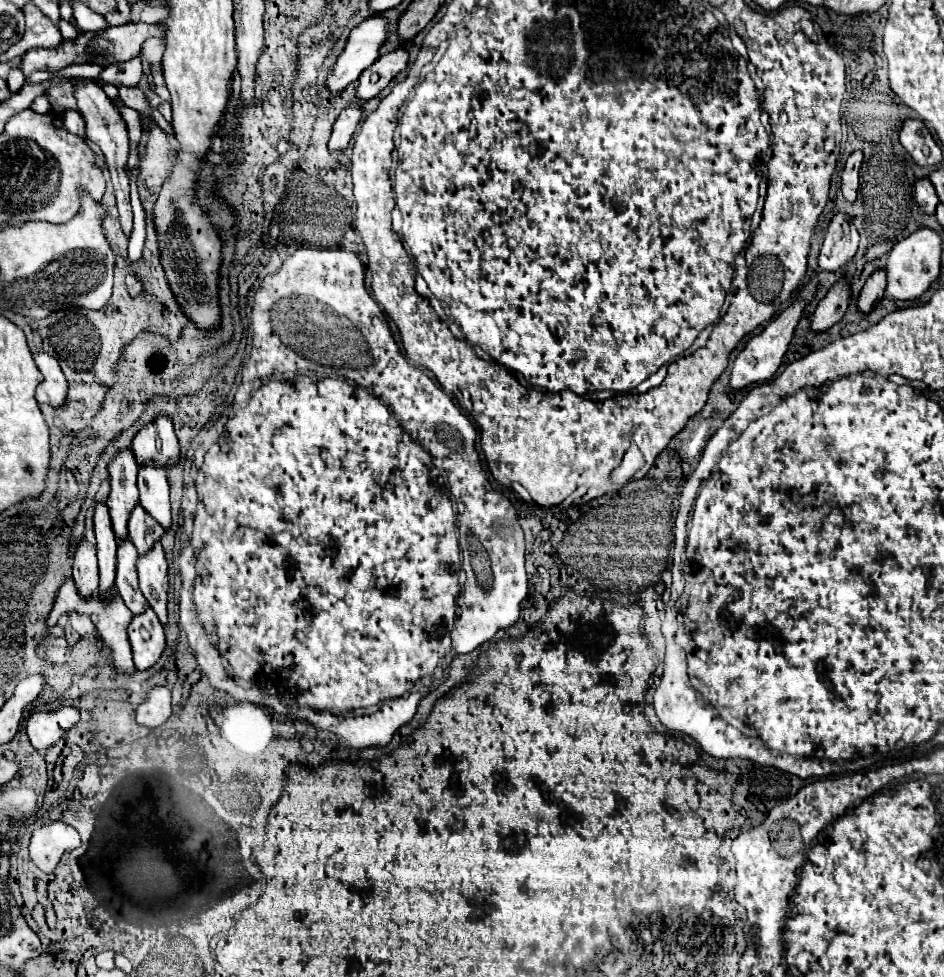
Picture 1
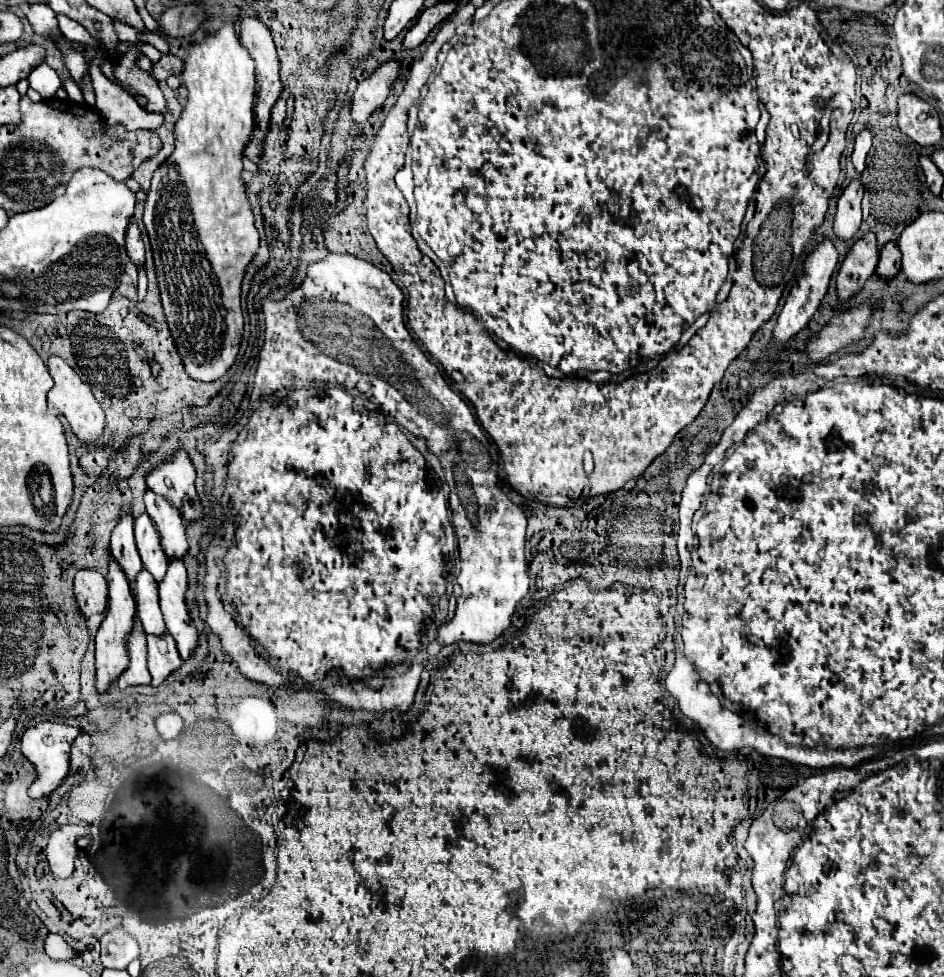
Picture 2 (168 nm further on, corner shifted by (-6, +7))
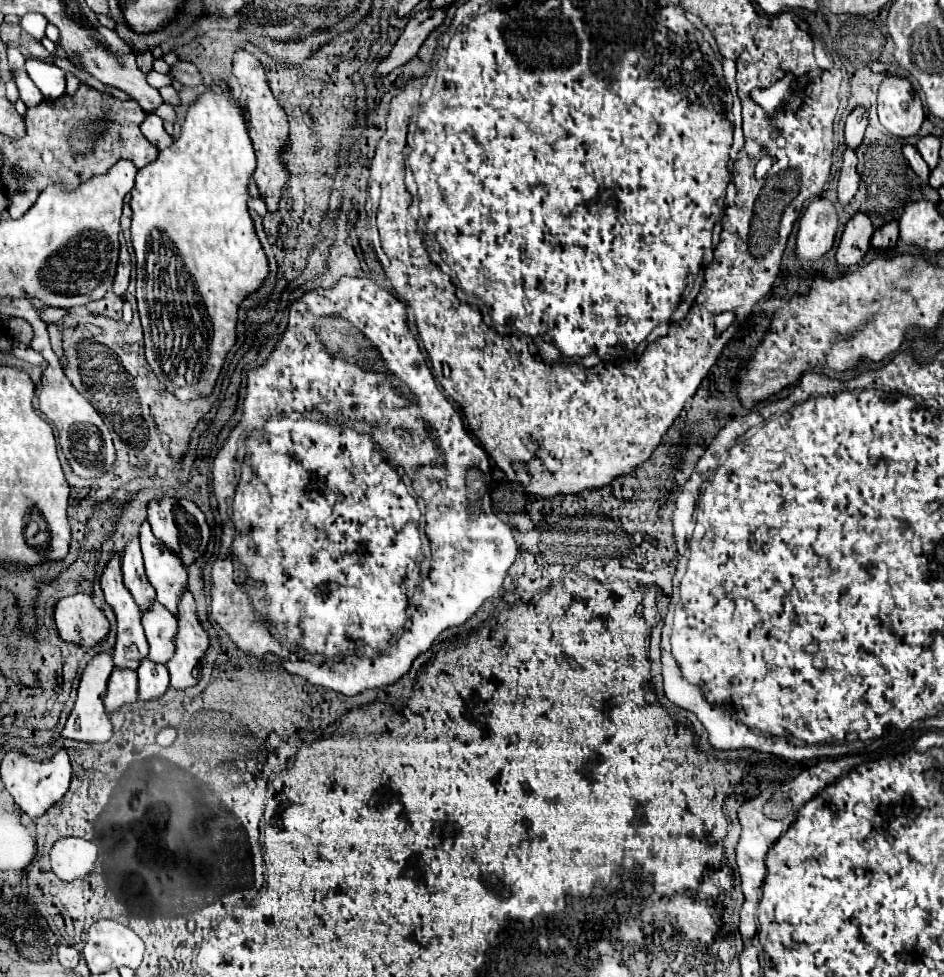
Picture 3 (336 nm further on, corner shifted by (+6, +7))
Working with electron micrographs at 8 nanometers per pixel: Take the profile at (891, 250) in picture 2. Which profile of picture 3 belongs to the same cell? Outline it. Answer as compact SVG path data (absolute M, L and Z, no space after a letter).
M890 221L882 227L878 227L872 235L872 247L894 249L896 241L898 241L898 221Z

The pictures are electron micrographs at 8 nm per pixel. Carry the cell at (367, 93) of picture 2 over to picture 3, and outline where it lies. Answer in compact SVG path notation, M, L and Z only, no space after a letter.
M426 7L422 11L418 11L416 15L410 17L406 29L402 31L398 43L394 45L392 53L378 65L378 75L386 75L390 73L392 69L408 63L416 53L418 49L422 47L424 39L444 23L444 17L446 17L446 11L448 9L432 9L432 7Z

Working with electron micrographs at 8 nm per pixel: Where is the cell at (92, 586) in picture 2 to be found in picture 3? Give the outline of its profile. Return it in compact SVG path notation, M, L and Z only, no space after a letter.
M84 593L60 599L54 617L60 637L84 649L92 649L100 641L106 641L110 633L108 619L92 603L92 597Z

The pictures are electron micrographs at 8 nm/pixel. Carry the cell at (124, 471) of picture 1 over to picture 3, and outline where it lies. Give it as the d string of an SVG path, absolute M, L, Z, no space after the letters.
M114 555L110 559L110 563L106 565L102 577L100 577L100 585L102 591L106 595L108 605L114 609L116 619L118 619L118 639L116 639L116 649L114 649L114 667L116 669L138 669L138 665L142 663L142 659L148 655L148 643L146 643L146 635L142 629L142 613L138 609L138 605L134 605L134 599L130 597L130 593L126 593L126 587L122 585L122 569L120 569L120 557Z

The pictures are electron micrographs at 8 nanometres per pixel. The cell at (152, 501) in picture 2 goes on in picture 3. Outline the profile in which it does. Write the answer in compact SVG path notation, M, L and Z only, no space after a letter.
M144 521L140 527L140 545L148 581L156 591L156 601L176 617L178 601L186 591L186 567L182 561L178 561L178 557L174 557L174 553L168 553L168 549L158 545L158 539L150 533L148 521Z

